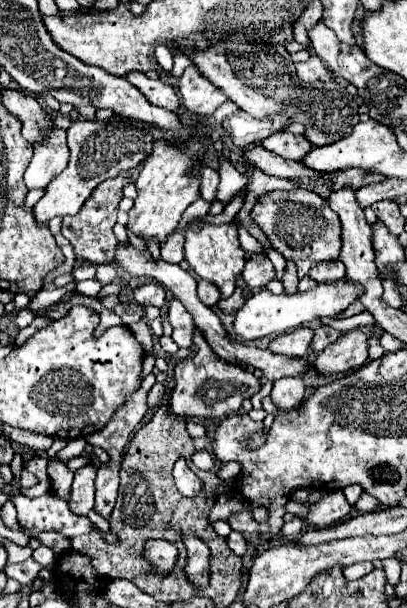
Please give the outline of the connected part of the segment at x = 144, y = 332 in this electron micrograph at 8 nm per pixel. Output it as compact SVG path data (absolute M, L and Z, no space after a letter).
M140 320L140 322L136 322L136 324L132 324L132 326L130 326L130 332L132 332L132 334L134 334L134 338L142 344L142 348L144 348L144 360L146 360L146 358L150 356L152 348L154 348L150 326L148 326L144 320Z

